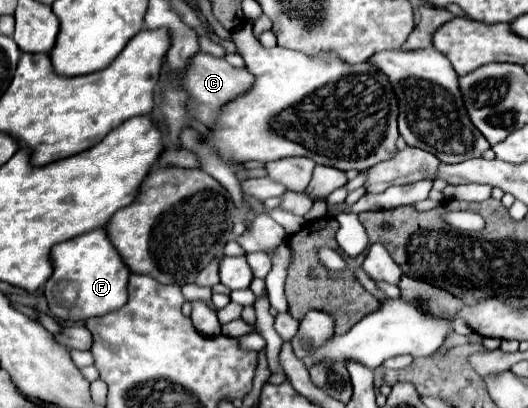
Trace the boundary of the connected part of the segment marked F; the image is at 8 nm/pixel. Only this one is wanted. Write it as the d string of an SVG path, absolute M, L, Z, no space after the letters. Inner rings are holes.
M106 227L82 233L76 239L58 243L52 249L54 273L44 285L50 313L64 321L84 321L120 309L128 301L130 269L112 245Z

